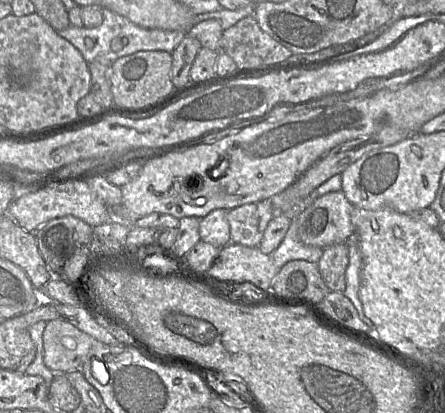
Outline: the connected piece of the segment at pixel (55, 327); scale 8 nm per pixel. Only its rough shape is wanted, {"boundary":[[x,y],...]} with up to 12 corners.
{"boundary":[[53,319],[43,361],[55,373],[80,370],[97,341]]}

